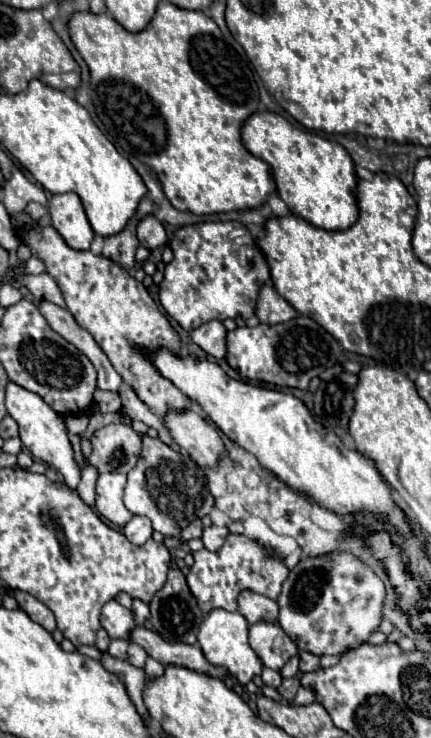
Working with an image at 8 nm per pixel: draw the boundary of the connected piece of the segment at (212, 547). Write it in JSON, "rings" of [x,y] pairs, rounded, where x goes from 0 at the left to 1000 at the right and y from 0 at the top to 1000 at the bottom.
{"rings":[[[490,711],[490,714],[476,714],[471,717],[471,736],[476,736],[476,741],[485,744],[485,747],[503,747],[503,744],[513,744],[513,738],[522,736],[522,730],[527,730],[527,725],[531,725],[531,717],[527,714],[503,714],[503,711]]]}

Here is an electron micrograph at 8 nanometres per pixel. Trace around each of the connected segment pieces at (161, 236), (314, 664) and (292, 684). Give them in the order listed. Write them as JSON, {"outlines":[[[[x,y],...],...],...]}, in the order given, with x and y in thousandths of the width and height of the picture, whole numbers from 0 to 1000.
{"outlines":[[[[336,294],[323,299],[318,305],[318,321],[323,321],[323,329],[336,335],[336,337],[369,337],[369,335],[383,335],[387,332],[387,316],[378,310],[378,305],[355,294]]],[[[694,882],[694,909],[717,912],[717,909],[731,909],[731,907],[740,907],[740,890],[722,888],[712,882]]],[[[675,917],[675,920],[657,920],[657,925],[652,925],[652,931],[647,931],[647,939],[652,939],[671,953],[680,953],[680,947],[684,947],[684,942],[689,942],[689,934],[694,934],[694,920]]]]}

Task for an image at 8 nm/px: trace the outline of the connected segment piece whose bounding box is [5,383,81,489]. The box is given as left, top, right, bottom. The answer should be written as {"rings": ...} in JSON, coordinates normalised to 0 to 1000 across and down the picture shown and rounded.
{"rings":[[[35,519],[16,522],[16,541],[12,541],[12,546],[16,546],[21,562],[44,576],[44,595],[53,598],[53,603],[77,614],[81,622],[95,622],[109,630],[128,633],[146,644],[151,657],[160,657],[165,663],[174,663],[183,657],[183,652],[188,652],[188,636],[174,627],[169,606],[160,600],[146,565],[137,565],[90,535],[72,533],[72,530],[35,522]]]}

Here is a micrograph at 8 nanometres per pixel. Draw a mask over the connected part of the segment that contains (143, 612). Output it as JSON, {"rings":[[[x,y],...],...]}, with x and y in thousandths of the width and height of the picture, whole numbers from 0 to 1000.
{"rings":[[[309,812],[304,828],[309,828],[309,836],[313,836],[318,847],[332,847],[332,841],[346,836],[346,820],[332,817],[327,812]]]}

